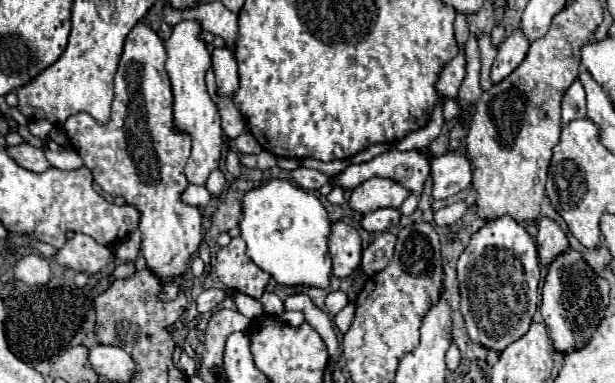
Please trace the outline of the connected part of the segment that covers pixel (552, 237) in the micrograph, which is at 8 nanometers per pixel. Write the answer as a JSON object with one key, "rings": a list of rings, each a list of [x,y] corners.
{"rings":[[[542,219],[538,223],[538,259],[542,267],[548,267],[560,253],[568,251],[568,239],[558,223]]]}

